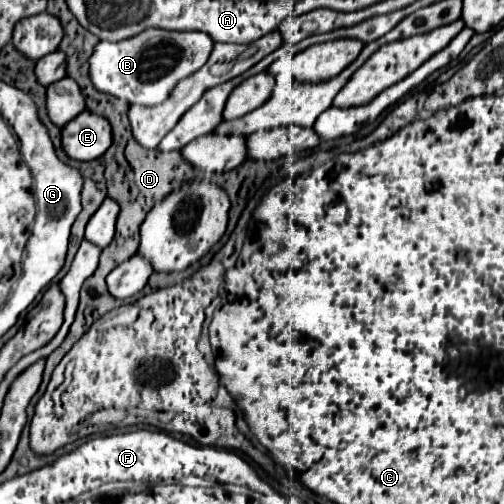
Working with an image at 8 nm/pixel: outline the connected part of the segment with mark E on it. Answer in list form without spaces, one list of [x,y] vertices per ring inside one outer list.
[[[83,110],[63,126],[63,148],[75,160],[95,160],[111,146],[111,126],[103,116]]]

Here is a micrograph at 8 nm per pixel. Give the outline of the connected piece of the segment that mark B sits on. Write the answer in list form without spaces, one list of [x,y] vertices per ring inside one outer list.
[[[149,28],[123,42],[99,42],[91,58],[91,80],[97,90],[125,98],[129,104],[161,104],[173,86],[197,72],[209,58],[213,40],[205,32],[167,32]]]

